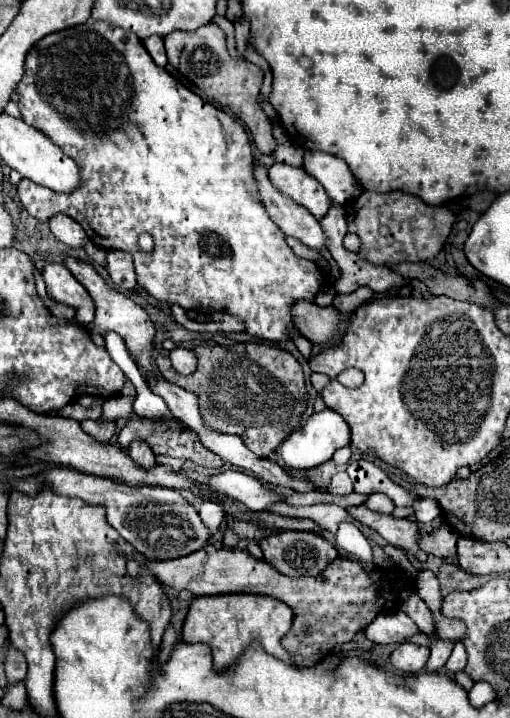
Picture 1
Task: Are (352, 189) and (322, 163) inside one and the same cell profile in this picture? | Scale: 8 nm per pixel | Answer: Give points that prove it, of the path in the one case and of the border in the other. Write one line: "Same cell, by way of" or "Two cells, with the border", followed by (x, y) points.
Same cell, by way of (334, 163)

